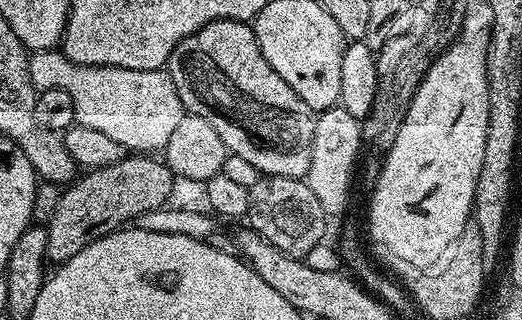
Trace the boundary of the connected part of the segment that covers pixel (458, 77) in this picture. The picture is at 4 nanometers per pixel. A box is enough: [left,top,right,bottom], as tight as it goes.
[367,36,489,261]

